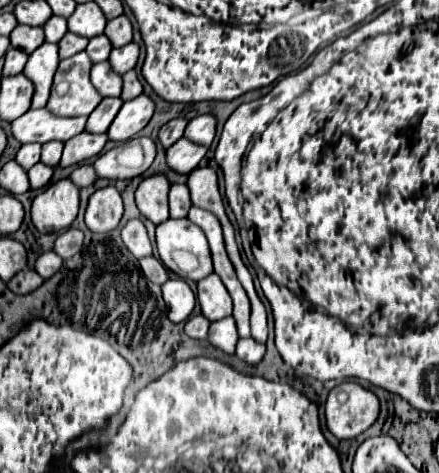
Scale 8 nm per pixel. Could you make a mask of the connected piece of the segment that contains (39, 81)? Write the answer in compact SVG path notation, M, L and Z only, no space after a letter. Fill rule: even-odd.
M43 42L35 52L29 54L29 60L25 64L23 74L35 84L35 94L33 94L31 108L43 108L47 104L57 64L59 64L57 44Z

